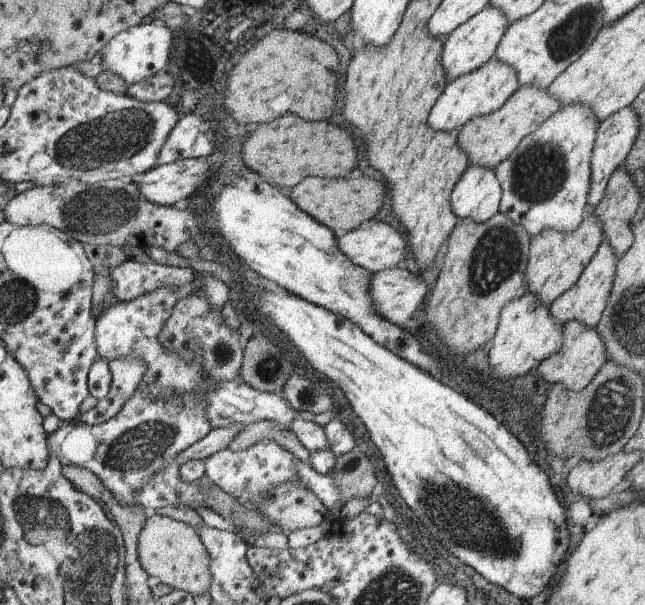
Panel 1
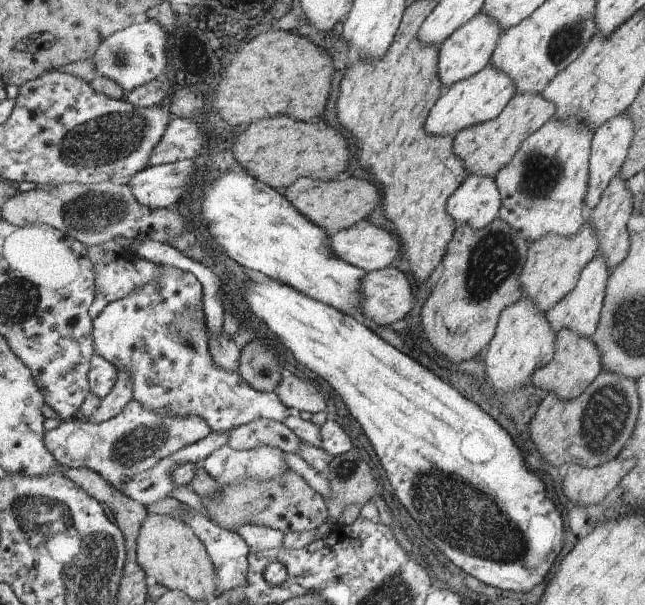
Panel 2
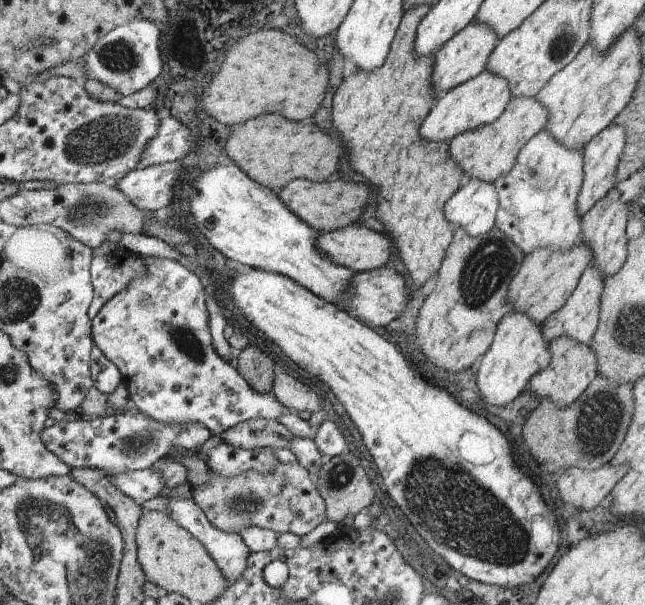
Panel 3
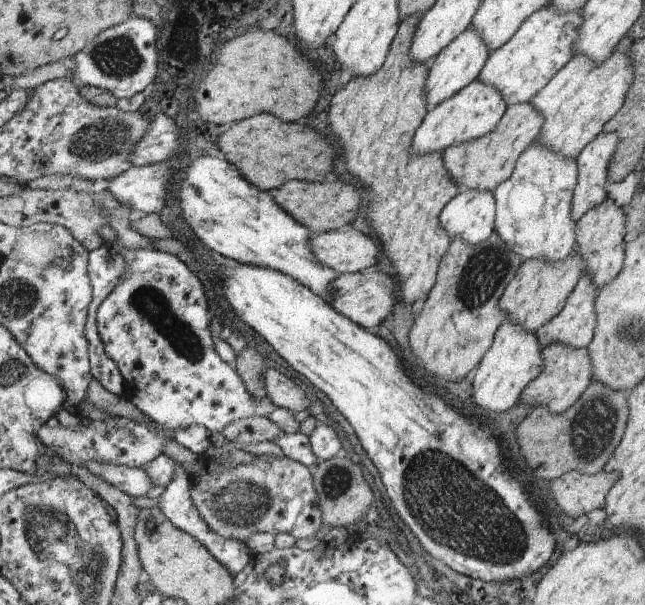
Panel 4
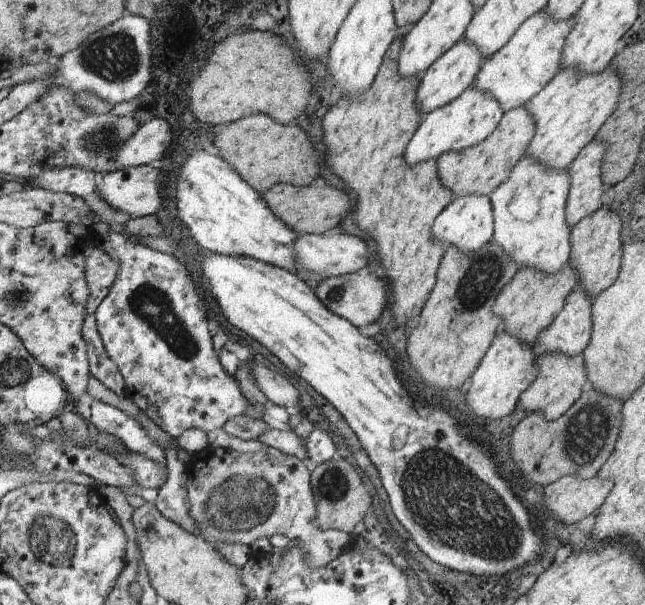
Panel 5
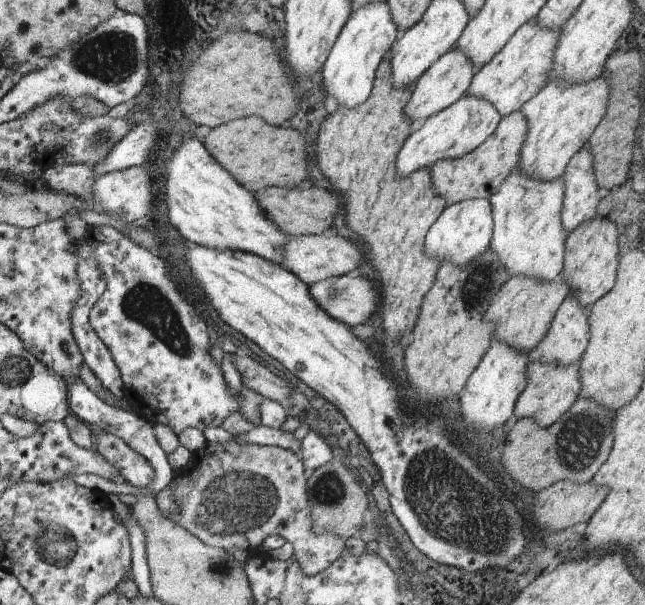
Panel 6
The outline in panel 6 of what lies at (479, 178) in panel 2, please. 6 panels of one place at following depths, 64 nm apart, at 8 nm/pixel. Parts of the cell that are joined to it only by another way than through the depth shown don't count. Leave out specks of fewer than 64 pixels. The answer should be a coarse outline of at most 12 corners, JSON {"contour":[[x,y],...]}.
{"contour":[[489,199],[448,205],[425,253],[469,267],[492,247]]}

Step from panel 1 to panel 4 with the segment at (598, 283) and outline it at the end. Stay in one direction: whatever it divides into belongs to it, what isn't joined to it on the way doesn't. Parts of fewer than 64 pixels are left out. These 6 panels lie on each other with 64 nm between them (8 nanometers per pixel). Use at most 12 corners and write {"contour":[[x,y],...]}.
{"contour":[[585,272],[568,304],[536,332],[551,344],[588,348],[600,291]]}

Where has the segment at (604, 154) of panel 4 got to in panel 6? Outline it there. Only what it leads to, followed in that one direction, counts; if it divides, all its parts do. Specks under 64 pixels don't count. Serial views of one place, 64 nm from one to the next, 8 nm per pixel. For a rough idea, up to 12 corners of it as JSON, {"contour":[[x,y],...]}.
{"contour":[[581,150],[563,178],[562,224],[571,234],[597,216],[592,153]]}

